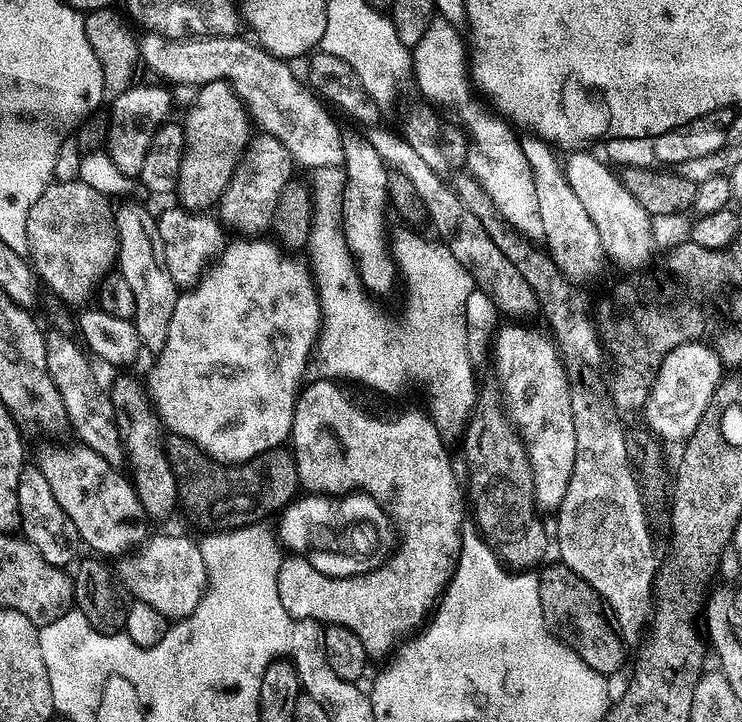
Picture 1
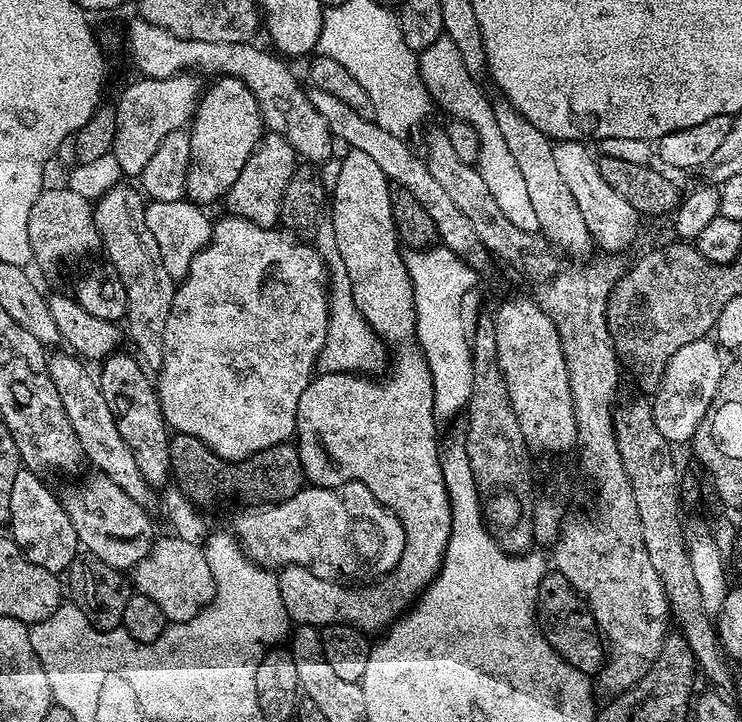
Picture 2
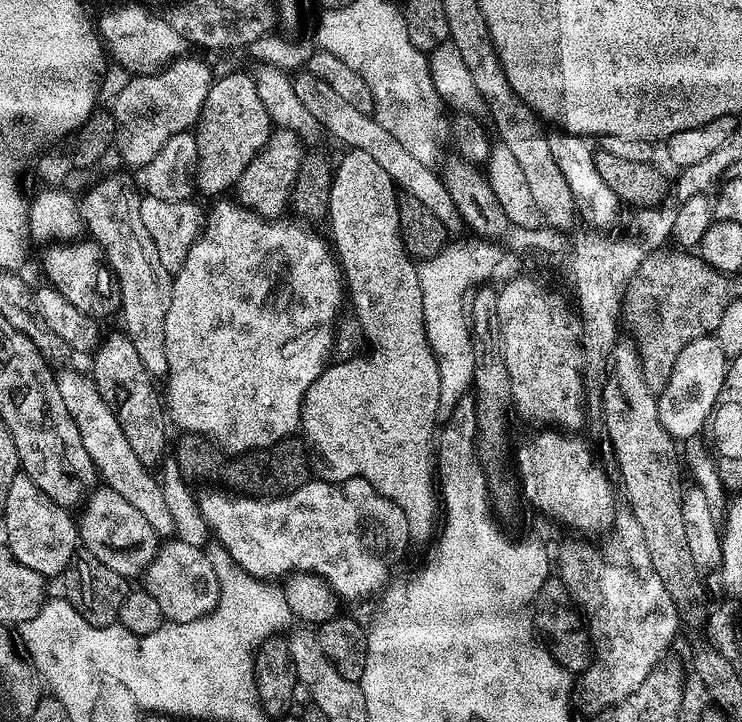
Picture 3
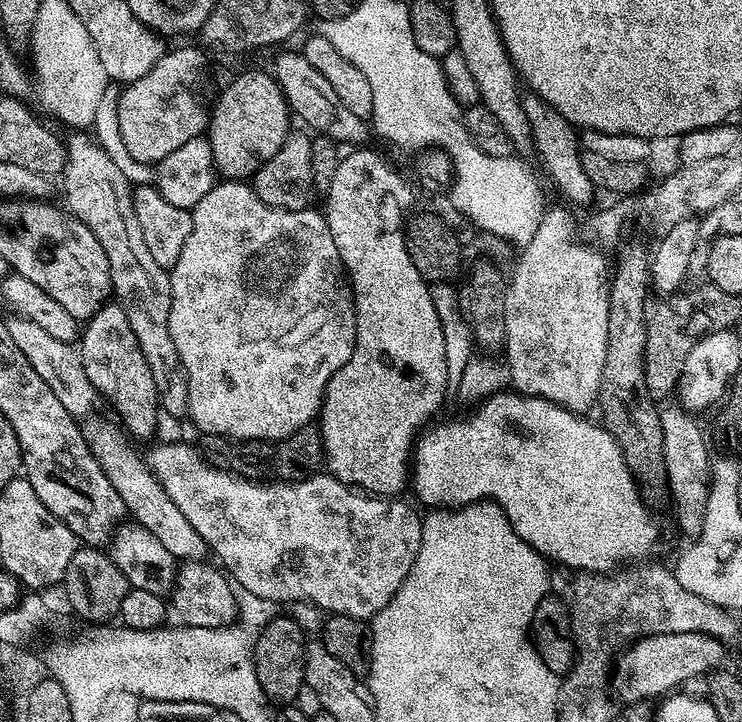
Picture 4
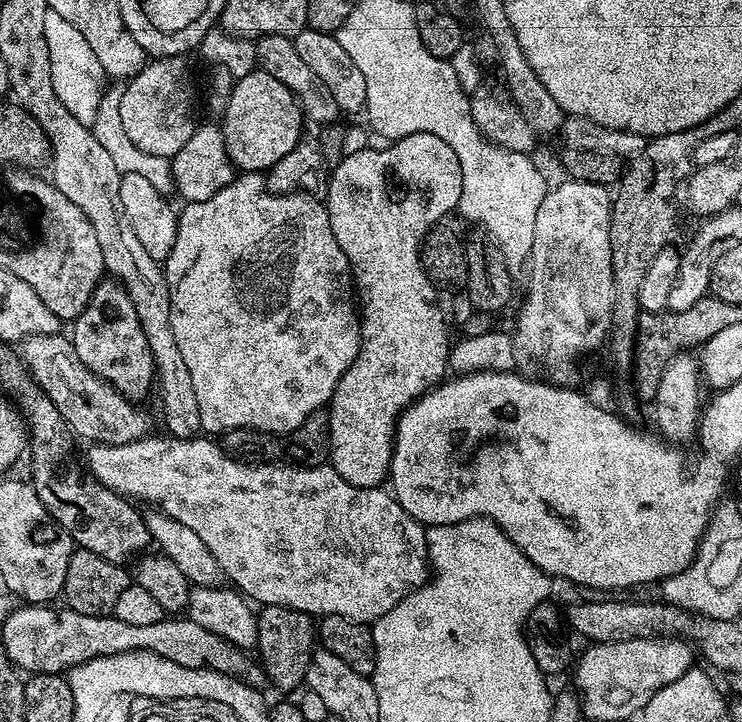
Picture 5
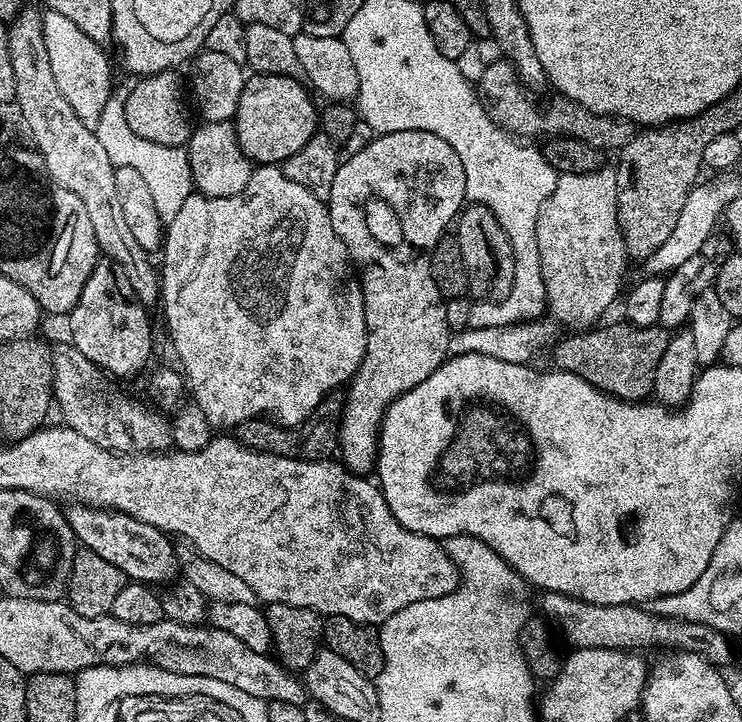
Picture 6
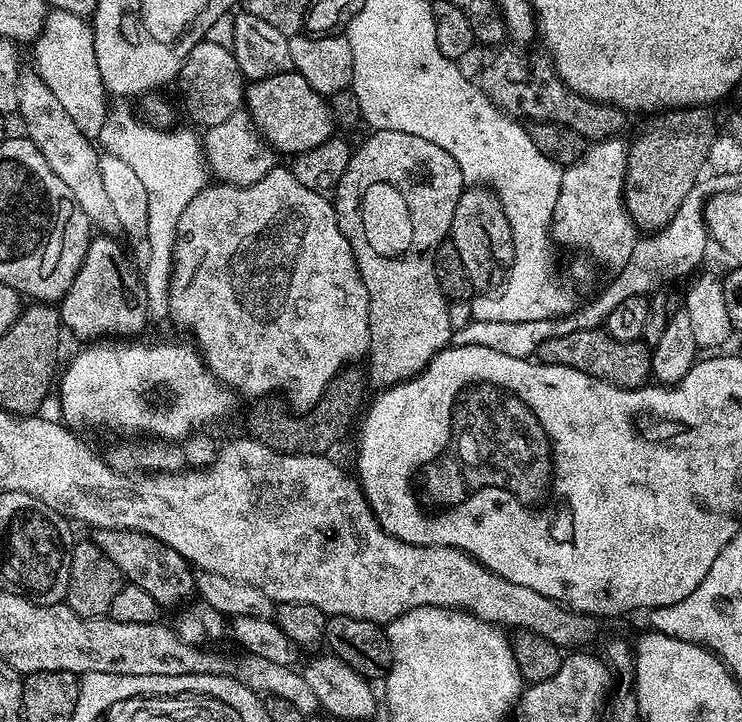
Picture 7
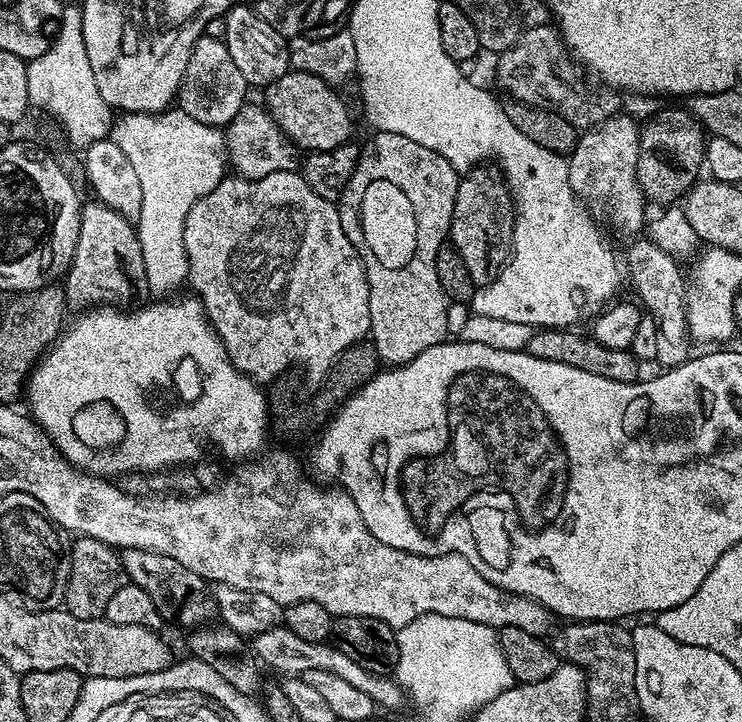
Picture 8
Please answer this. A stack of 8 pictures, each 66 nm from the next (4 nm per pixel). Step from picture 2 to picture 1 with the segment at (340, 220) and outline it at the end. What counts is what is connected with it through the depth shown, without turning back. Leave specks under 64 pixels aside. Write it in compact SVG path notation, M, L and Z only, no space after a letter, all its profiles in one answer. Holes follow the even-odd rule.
M341 131L340 141L344 147L343 170L345 172L345 194L342 202L342 220L345 230L346 242L350 251L358 259L360 270L367 276L393 275L394 265L389 255L389 241L386 239L386 228L384 232L384 208L389 207L388 202L388 173L384 160L369 143L367 135L356 132Z

